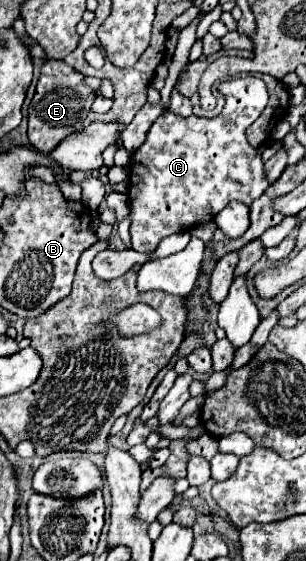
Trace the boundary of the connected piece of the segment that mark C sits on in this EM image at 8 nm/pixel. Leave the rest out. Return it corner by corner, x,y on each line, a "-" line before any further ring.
245,76
235,78
221,84
221,92
225,94
225,108
215,118
203,116
179,116
171,110
163,112
151,126
147,140
131,154
131,188
129,188
129,204
131,204
131,242
133,250
137,252
151,252
157,248
161,238
187,232
193,224
209,222
223,210
231,200
251,204
255,198
267,190
269,182
263,178
263,160
257,148
253,148
247,138
245,130
261,116
263,108
267,106
267,88
261,78

